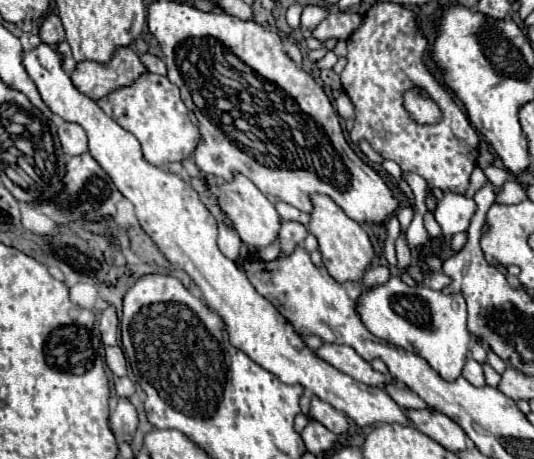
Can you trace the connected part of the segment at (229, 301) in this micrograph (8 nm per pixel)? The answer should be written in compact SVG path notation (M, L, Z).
M41 43L29 51L23 51L23 67L37 85L43 103L61 119L79 123L85 129L89 137L89 153L107 171L123 197L133 203L141 227L157 243L161 253L171 263L177 263L199 285L205 303L223 317L231 345L247 353L255 363L277 375L283 383L303 385L361 427L379 421L409 425L409 419L401 407L383 389L355 381L351 375L345 375L327 361L319 359L319 355L305 345L303 337L291 327L291 323L287 323L287 319L283 319L283 315L279 315L279 311L253 289L245 271L241 271L219 251L217 221L199 201L191 185L143 159L139 141L73 85L69 73L63 69L63 53Z

